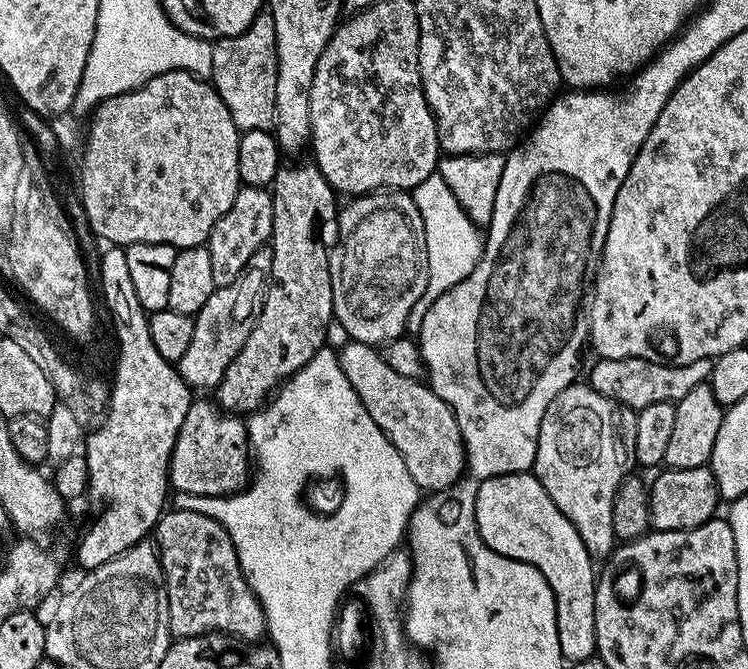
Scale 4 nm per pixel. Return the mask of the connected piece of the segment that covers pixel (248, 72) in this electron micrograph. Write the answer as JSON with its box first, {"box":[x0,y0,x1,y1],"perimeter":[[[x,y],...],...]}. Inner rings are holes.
{"box":[210,14,278,132],"perimeter":[[[261,14],[237,36],[224,36],[212,45],[212,74],[210,83],[226,102],[234,126],[241,132],[266,130],[272,132],[276,126],[274,94],[278,86],[278,54],[274,18]]]}

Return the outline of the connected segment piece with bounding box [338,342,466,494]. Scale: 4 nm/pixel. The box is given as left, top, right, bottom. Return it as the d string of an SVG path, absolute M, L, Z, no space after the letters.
M349 342L339 349L338 355L342 374L350 378L350 386L362 398L366 414L378 422L378 430L402 454L402 462L406 462L406 470L410 470L410 478L414 478L417 486L431 494L461 483L460 475L466 472L464 439L452 408L427 383L406 378L386 366L383 355L371 344Z

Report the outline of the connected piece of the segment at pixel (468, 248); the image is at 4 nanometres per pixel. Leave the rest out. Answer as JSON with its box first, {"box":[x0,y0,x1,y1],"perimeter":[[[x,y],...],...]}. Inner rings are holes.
{"box":[407,174,484,334],"perimeter":[[[438,174],[426,178],[414,189],[416,205],[422,214],[424,223],[424,237],[426,238],[426,258],[428,259],[428,274],[426,290],[422,297],[414,304],[414,309],[410,312],[407,320],[407,331],[412,334],[419,333],[422,320],[426,316],[426,311],[446,290],[458,286],[462,278],[466,278],[478,266],[480,254],[484,251],[484,240],[478,225],[465,214],[458,198],[446,186],[446,182]]]}

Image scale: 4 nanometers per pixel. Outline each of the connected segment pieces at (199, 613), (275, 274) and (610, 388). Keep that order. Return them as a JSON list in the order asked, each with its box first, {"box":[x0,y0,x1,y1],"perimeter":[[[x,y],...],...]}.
[{"box":[154,507,265,642],"perimeter":[[[173,507],[171,510],[165,511],[164,515],[160,517],[160,521],[156,524],[154,529],[154,547],[160,557],[160,571],[164,577],[164,590],[168,594],[168,625],[172,627],[173,637],[203,636],[205,632],[224,632],[228,636],[235,636],[237,640],[256,642],[265,635],[264,608],[258,602],[258,598],[252,593],[248,579],[244,577],[244,571],[240,569],[238,554],[234,550],[234,542],[230,538],[230,534],[217,520],[210,518],[206,514],[198,514],[194,510]]]},{"box":[214,163,338,414],"perimeter":[[[285,163],[273,178],[270,191],[274,206],[274,226],[272,227],[272,267],[268,292],[264,296],[262,314],[246,338],[246,346],[230,362],[222,382],[214,389],[214,400],[229,414],[251,414],[264,407],[266,401],[279,389],[288,377],[302,370],[325,347],[326,328],[334,318],[332,311],[332,287],[330,286],[329,245],[324,244],[324,236],[331,237],[338,220],[337,192],[328,185],[315,163]]]},{"box":[590,356,712,410],"perimeter":[[[631,356],[630,358],[600,358],[592,368],[590,383],[598,394],[611,400],[617,400],[633,410],[646,406],[654,406],[654,402],[670,402],[686,398],[687,392],[694,390],[694,386],[705,383],[708,375],[712,373],[712,360],[699,360],[689,364],[675,362],[653,362],[644,356]]]}]

